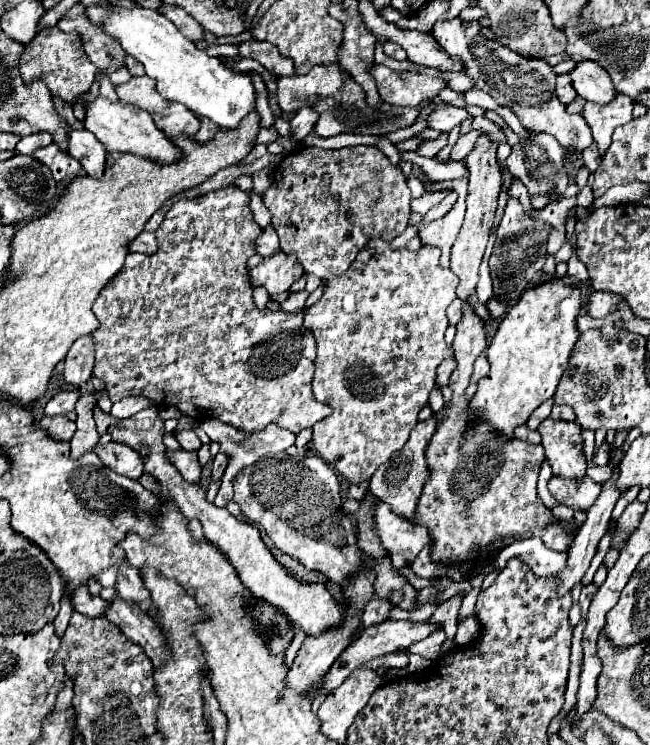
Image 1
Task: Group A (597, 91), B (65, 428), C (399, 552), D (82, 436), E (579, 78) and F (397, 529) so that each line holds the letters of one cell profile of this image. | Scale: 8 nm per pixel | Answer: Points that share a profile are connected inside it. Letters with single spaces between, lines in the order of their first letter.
A E
B
C F
D

